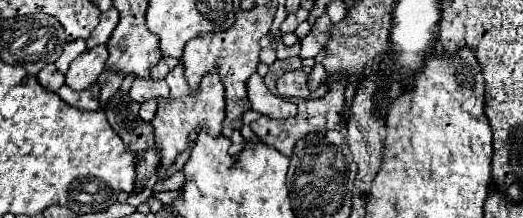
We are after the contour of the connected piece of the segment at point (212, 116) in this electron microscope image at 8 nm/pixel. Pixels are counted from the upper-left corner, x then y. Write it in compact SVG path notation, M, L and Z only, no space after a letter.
M210 71L204 75L200 81L200 89L196 95L188 95L182 99L158 99L158 111L156 117L150 121L154 125L156 133L156 147L160 151L160 169L158 175L162 175L174 159L188 147L188 135L192 131L198 131L202 127L208 127L210 133L220 135L222 131L222 121L224 121L224 85L220 83L218 71Z

